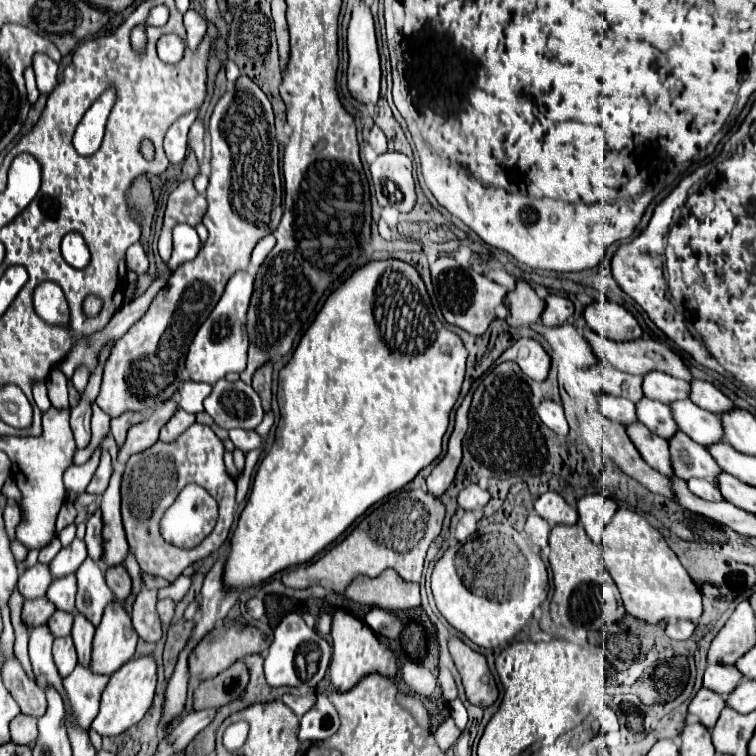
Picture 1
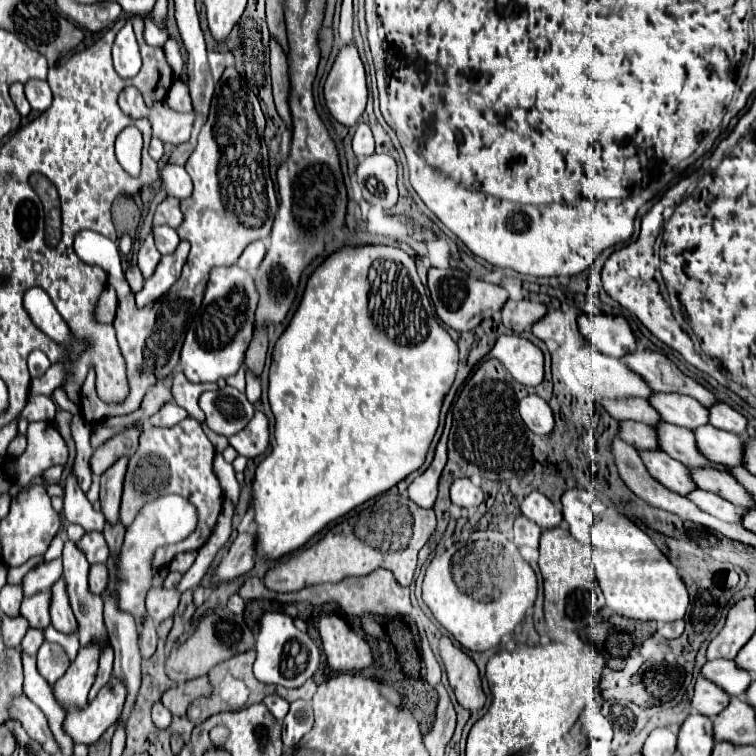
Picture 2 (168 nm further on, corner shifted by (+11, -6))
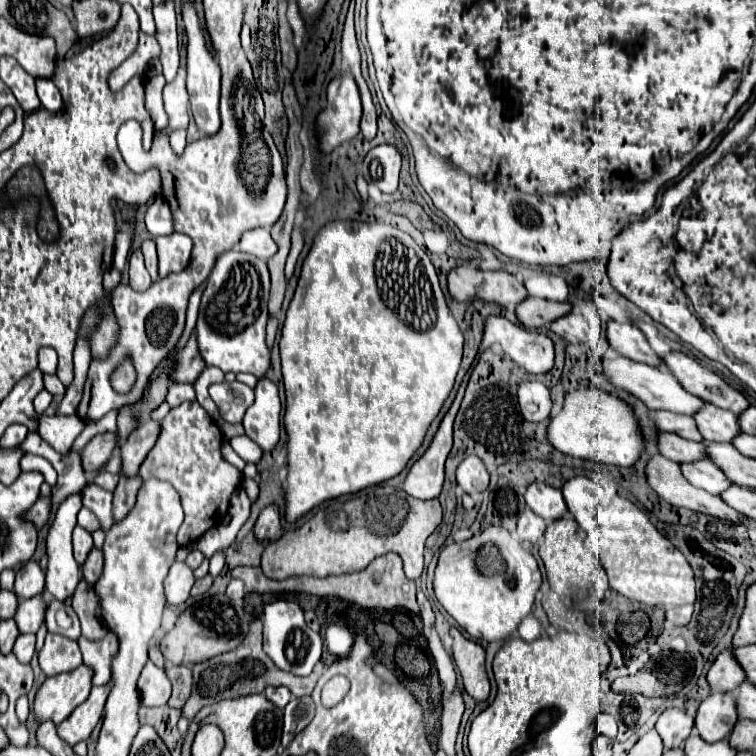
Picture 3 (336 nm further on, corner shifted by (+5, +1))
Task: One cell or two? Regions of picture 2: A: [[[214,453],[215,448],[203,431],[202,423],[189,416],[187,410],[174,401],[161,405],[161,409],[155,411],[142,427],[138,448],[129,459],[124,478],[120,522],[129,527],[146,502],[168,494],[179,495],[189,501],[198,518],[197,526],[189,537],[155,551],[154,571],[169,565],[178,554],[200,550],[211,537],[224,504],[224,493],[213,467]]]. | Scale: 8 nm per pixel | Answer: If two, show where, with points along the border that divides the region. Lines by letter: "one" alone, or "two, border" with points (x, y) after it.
A: two, border (188, 415), (168, 427), (146, 423)

